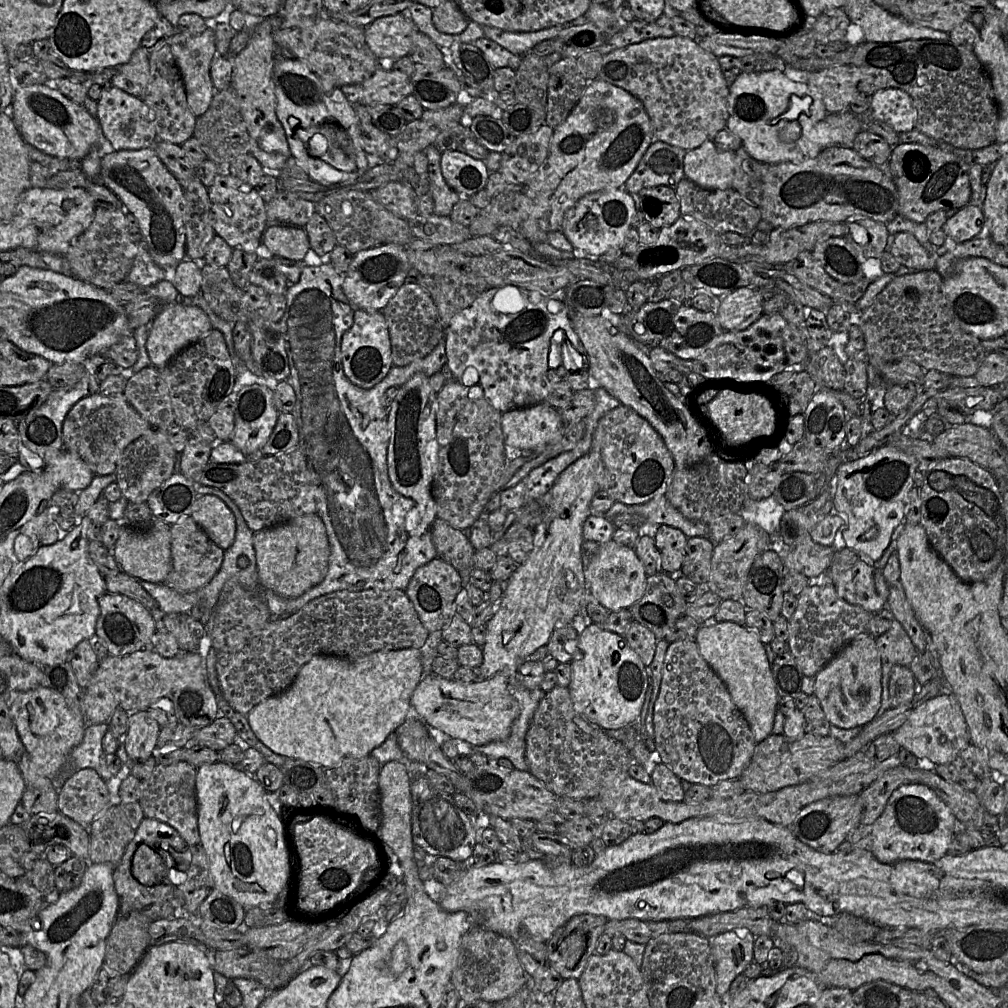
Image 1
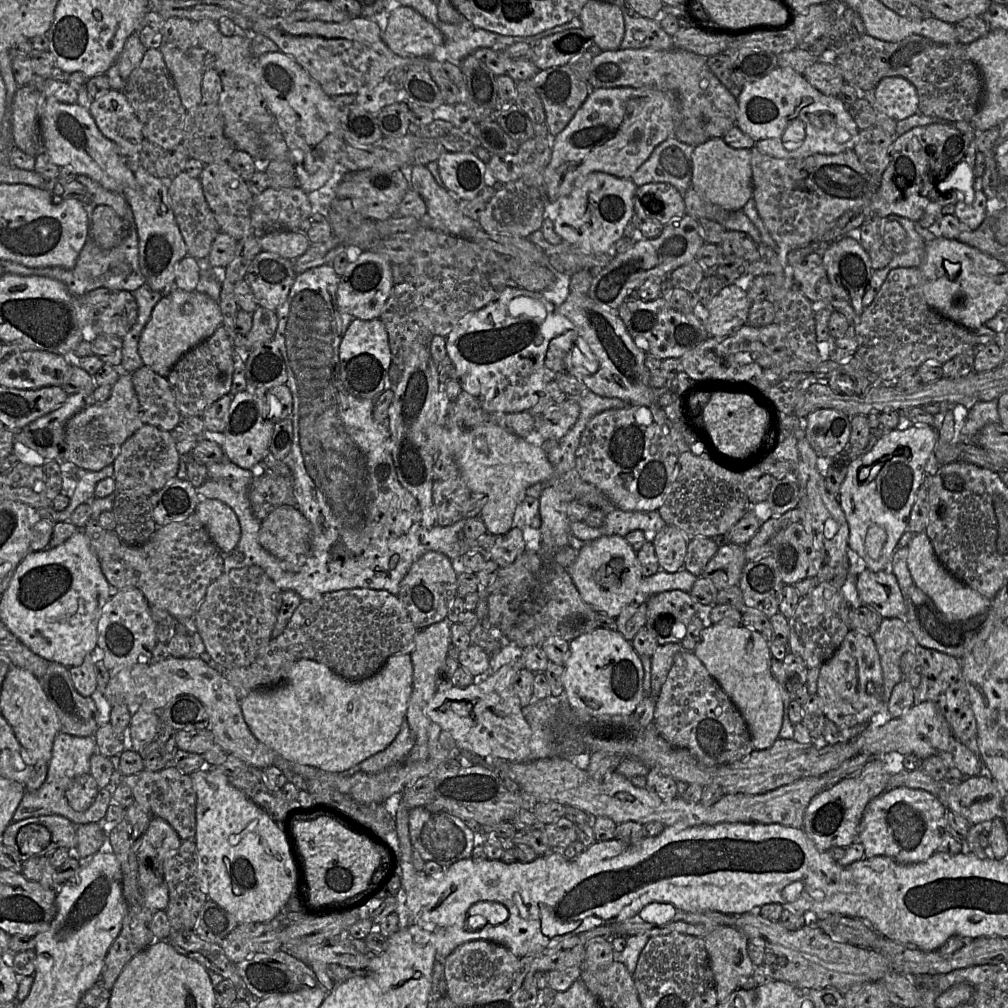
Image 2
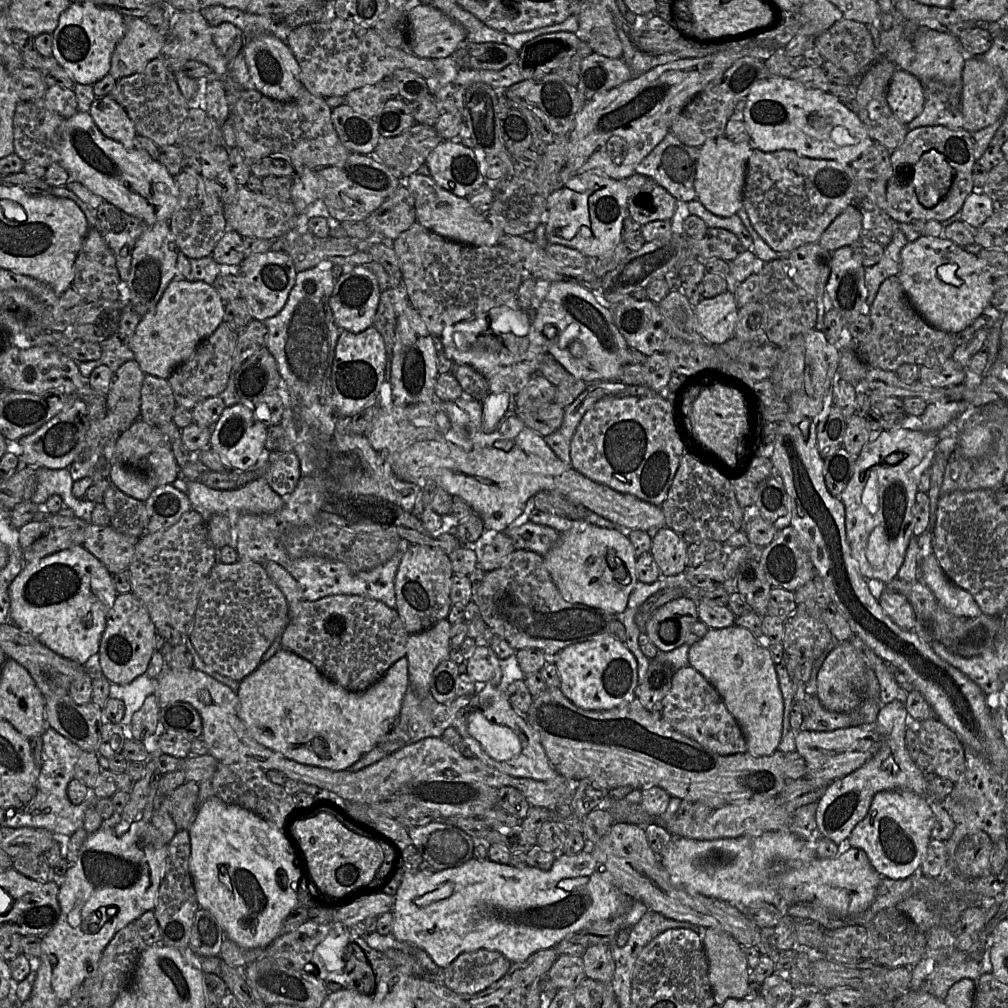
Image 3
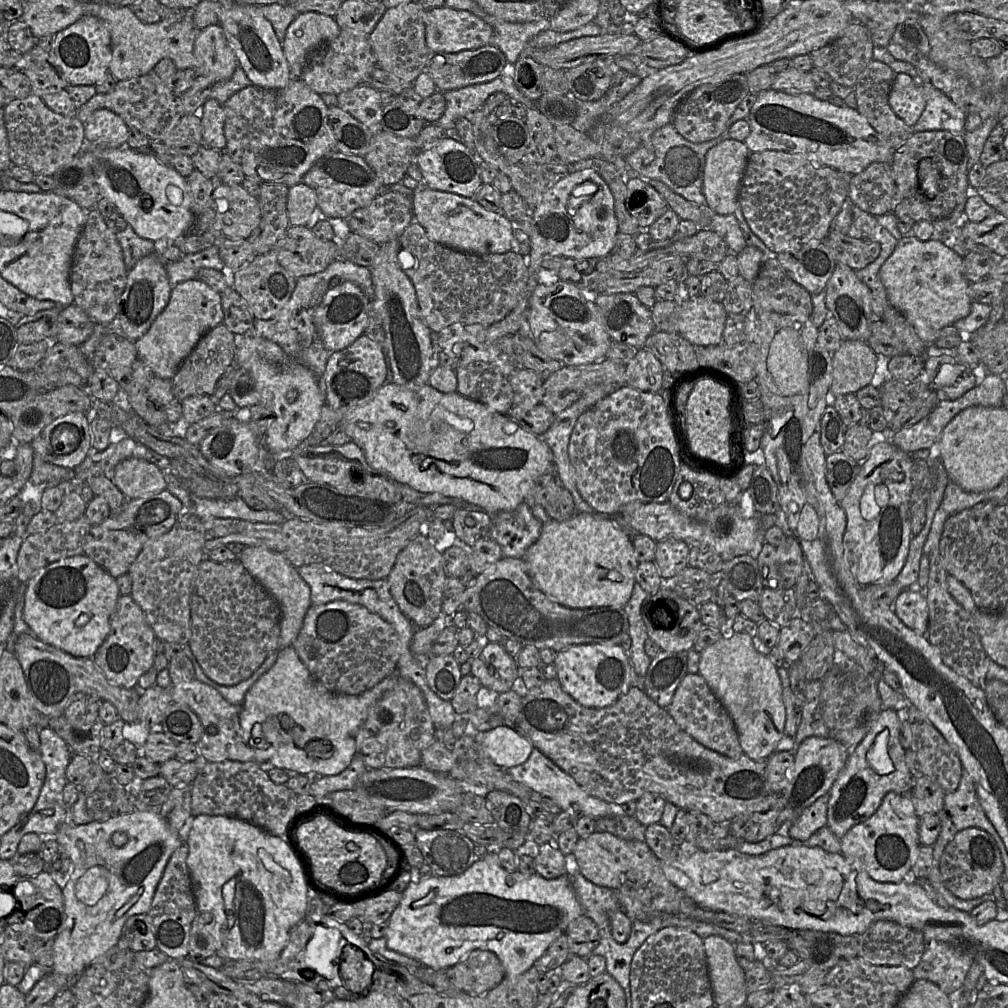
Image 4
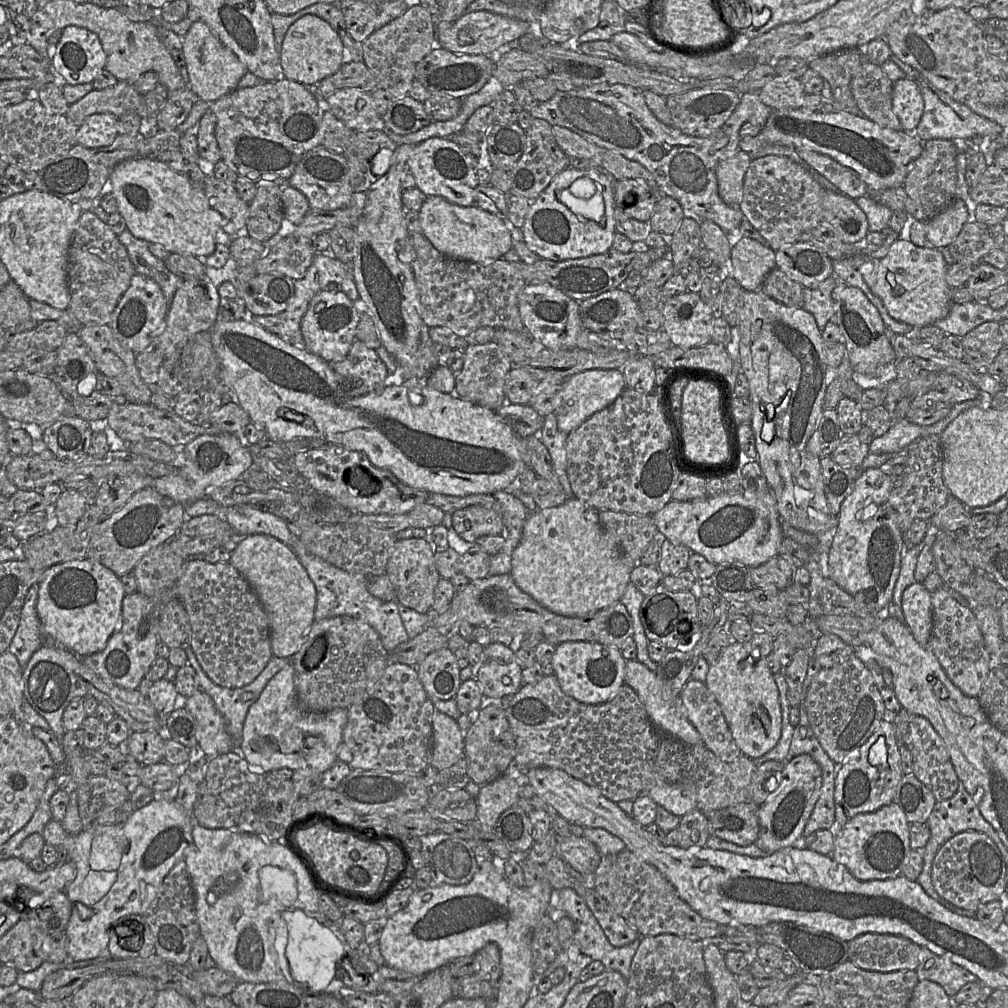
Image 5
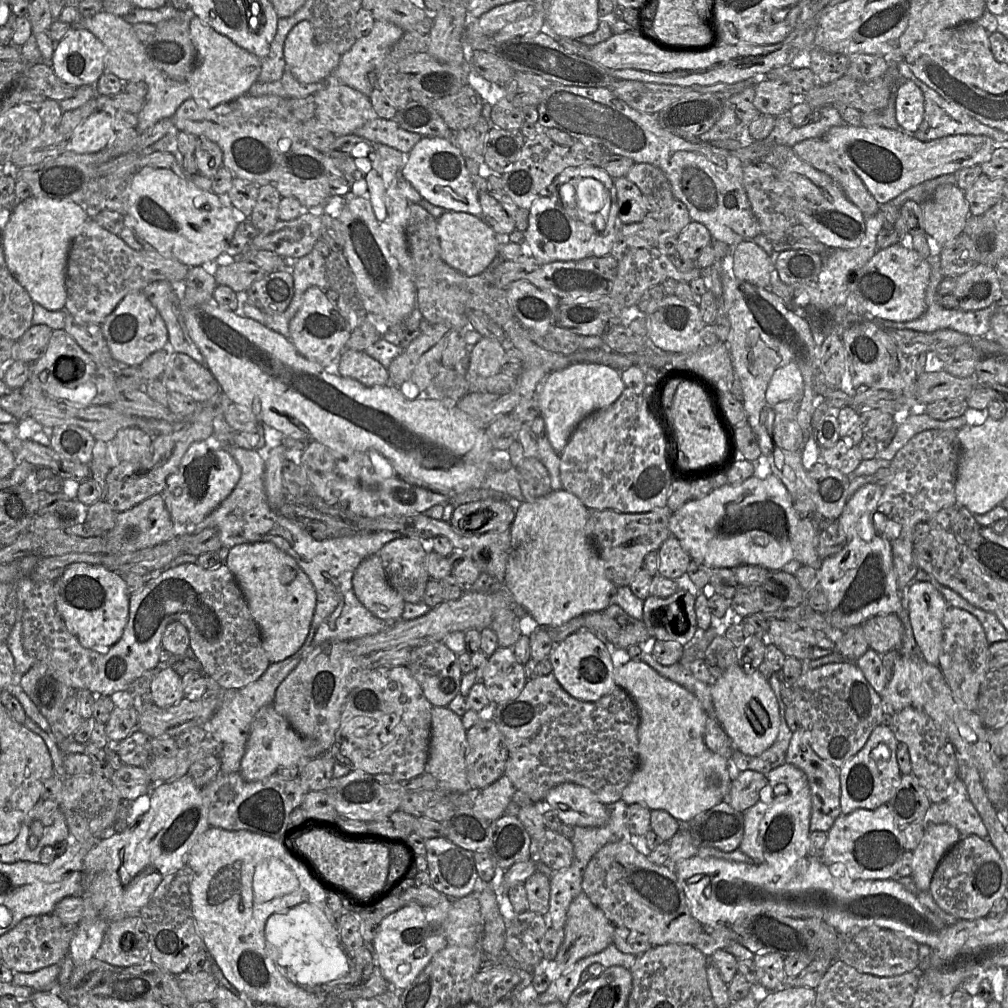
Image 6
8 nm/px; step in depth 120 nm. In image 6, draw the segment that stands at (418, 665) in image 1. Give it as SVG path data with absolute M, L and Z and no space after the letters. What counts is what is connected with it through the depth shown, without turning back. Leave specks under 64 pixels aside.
M273 705L263 706L255 715L249 731L239 774L246 781L259 781L273 775L279 767L302 766L305 760L305 742L276 712Z

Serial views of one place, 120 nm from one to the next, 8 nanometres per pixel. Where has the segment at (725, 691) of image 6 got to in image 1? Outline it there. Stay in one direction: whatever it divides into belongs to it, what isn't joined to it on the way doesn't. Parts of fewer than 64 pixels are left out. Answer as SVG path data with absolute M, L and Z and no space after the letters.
M734 622L700 626L695 641L703 659L725 684L733 702L748 722L756 743L772 734L778 693L764 644L753 630Z

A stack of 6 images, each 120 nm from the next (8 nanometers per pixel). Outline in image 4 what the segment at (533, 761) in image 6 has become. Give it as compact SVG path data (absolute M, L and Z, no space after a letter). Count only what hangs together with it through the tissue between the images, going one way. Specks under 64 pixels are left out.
M557 678L545 680L541 685L529 690L527 694L522 697L516 729L531 742L533 747L540 750L559 768L570 775L583 790L610 804L622 805L632 800L637 801L645 793L652 792L661 795L666 801L673 803L679 809L703 813L711 818L715 824L724 825L731 822L734 818L744 813L750 806L770 794L765 776L765 761L754 761L744 753L739 758L731 759L703 746L679 727L669 715L666 708L660 707L643 689L634 685L632 685L625 694L620 696L615 703L608 707L587 708L580 705L566 693Z

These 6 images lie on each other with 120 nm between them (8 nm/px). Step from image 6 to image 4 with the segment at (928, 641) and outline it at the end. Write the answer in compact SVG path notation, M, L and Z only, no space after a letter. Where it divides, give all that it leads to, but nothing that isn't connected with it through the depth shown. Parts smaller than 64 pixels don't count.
M916 587L902 590L894 601L893 610L906 626L927 635L928 604L924 591Z

